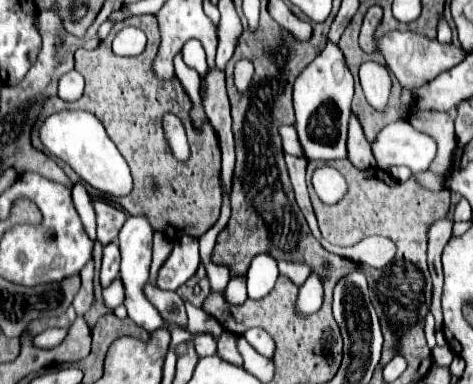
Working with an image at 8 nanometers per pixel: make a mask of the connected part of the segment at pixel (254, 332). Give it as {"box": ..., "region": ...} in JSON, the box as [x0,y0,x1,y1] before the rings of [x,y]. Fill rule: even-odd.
{"box":[243,328,275,358],"region":[[[251,328],[249,332],[243,334],[245,340],[263,356],[267,358],[273,358],[273,352],[275,352],[275,344],[273,344],[273,338],[263,330],[263,328]]]}

